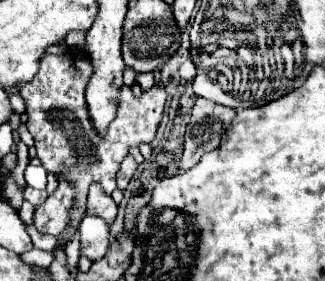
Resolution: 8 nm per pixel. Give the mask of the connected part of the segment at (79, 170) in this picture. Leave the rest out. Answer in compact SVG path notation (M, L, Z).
M70 47L68 55L44 55L36 79L20 87L20 95L26 101L26 127L36 141L34 147L38 151L38 159L42 161L46 171L64 175L76 189L76 203L70 211L70 227L60 235L58 245L66 245L72 239L80 219L86 215L86 195L90 183L98 181L102 183L104 191L112 193L116 189L118 167L128 155L128 149L138 147L140 143L150 143L154 139L166 101L166 91L162 85L154 85L140 99L132 95L130 87L122 87L118 115L110 123L108 133L102 137L94 131L86 111L84 89L90 75L90 59L80 53L80 49Z

